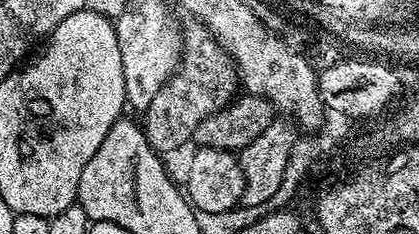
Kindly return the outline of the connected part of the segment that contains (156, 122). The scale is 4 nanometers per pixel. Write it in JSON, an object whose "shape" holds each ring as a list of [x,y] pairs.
{"shape":[[[195,20],[189,21],[189,23],[189,26],[185,25],[182,30],[183,50],[181,52],[180,65],[172,78],[158,92],[148,110],[142,114],[142,125],[146,140],[150,144],[150,148],[154,148],[154,152],[161,156],[167,156],[171,150],[180,150],[184,145],[189,145],[192,142],[192,137],[198,128],[198,124],[202,120],[206,120],[206,116],[210,116],[214,112],[229,106],[237,97],[238,91],[236,89],[240,90],[242,86],[232,55],[228,54],[220,46],[214,35],[203,24]]]}

